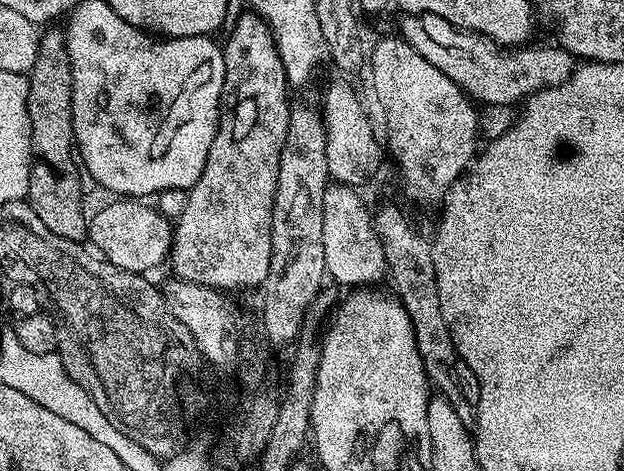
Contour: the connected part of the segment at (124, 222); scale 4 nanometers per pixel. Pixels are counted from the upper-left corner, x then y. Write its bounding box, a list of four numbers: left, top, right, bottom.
[89,196,173,274]

